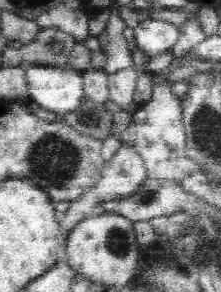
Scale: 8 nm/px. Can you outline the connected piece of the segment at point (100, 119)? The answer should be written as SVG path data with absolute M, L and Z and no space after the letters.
M84 97L80 107L74 113L66 113L59 117L66 119L66 123L79 134L104 141L111 135L114 113L108 111L104 104L90 101Z

